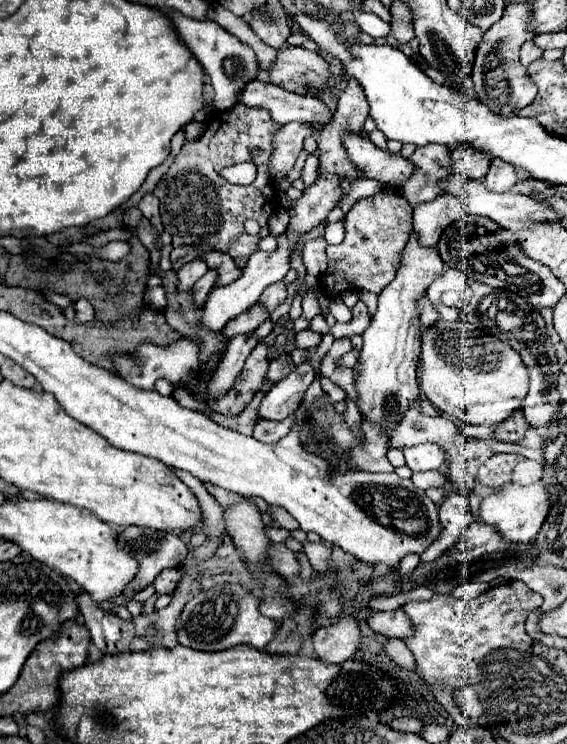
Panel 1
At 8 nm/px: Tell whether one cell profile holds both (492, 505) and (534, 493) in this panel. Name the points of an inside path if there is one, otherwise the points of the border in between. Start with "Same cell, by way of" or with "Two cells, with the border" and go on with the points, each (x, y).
Same cell, by way of (513, 500)

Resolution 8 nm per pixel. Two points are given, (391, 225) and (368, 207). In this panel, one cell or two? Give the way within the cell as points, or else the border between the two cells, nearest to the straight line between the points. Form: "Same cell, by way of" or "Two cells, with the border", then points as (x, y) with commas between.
Same cell, by way of (377, 217)

